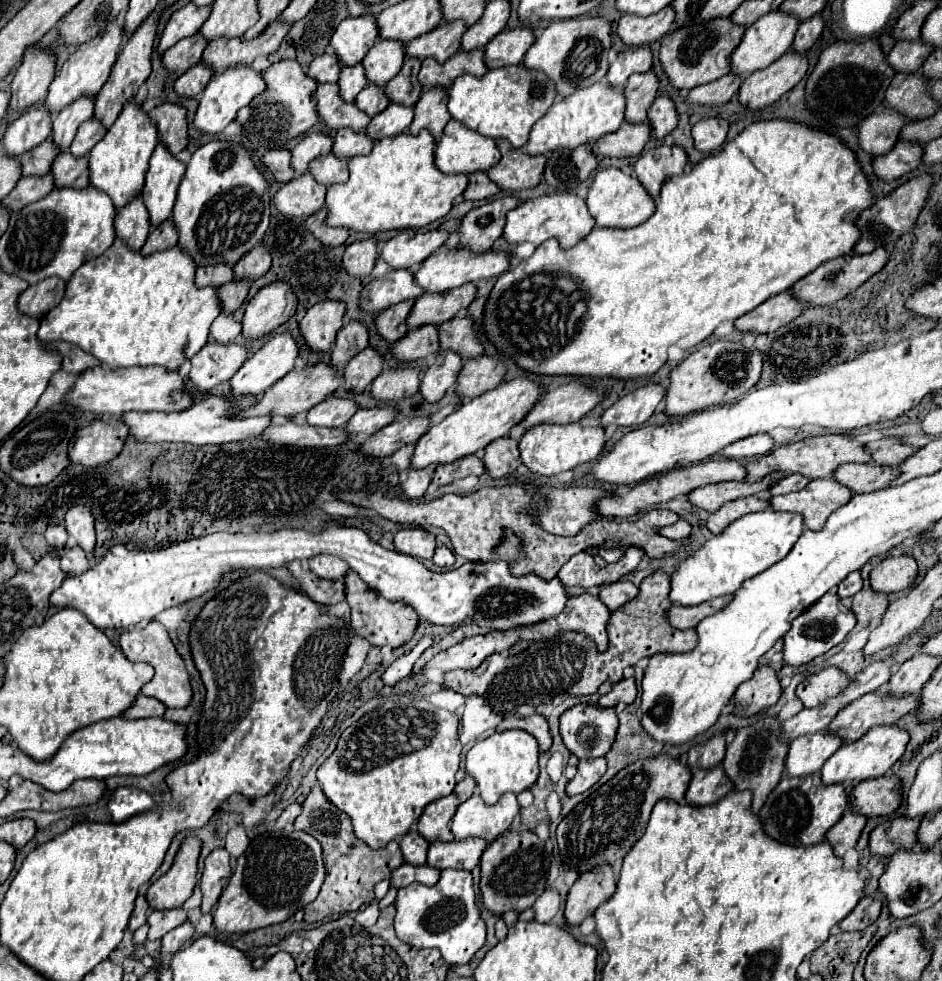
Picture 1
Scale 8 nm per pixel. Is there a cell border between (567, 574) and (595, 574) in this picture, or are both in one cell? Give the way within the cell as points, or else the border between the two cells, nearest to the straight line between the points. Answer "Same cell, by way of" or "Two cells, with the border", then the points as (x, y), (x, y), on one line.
Same cell, by way of (567, 570)

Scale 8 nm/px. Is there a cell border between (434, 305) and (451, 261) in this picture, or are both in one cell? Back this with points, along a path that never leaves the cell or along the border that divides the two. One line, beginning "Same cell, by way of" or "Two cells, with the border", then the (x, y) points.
Two cells, with the border (424, 293), (438, 294), (441, 292), (451, 291), (452, 289), (458, 288), (459, 286), (464, 286), (469, 282), (474, 282), (476, 284)

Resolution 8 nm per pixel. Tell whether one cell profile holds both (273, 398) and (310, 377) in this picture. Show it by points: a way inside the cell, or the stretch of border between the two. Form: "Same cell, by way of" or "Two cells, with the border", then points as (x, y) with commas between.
Same cell, by way of (293, 393)

